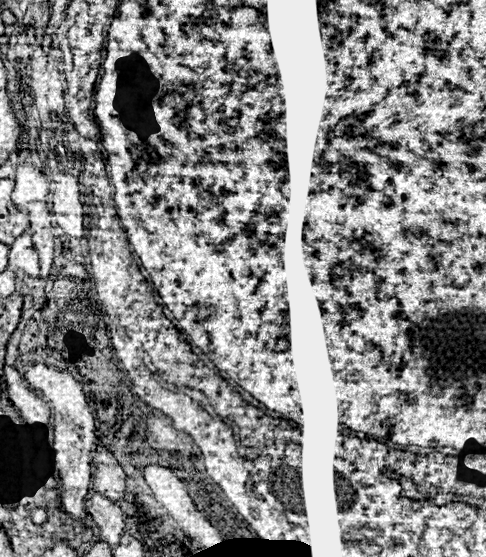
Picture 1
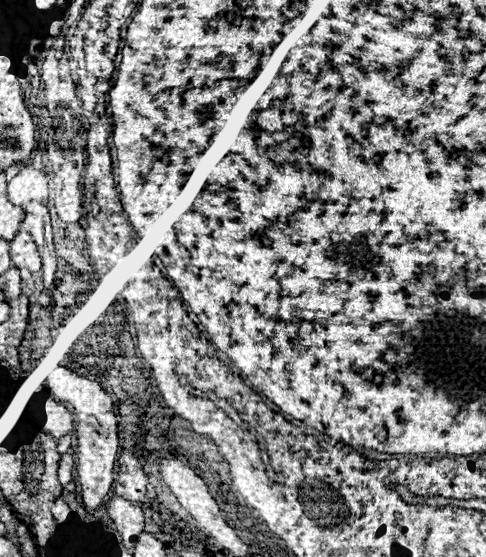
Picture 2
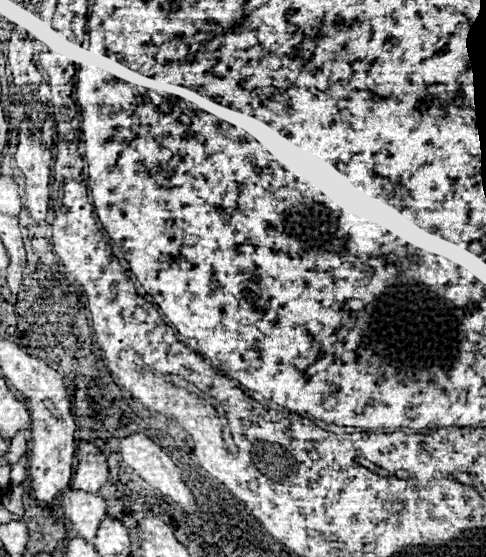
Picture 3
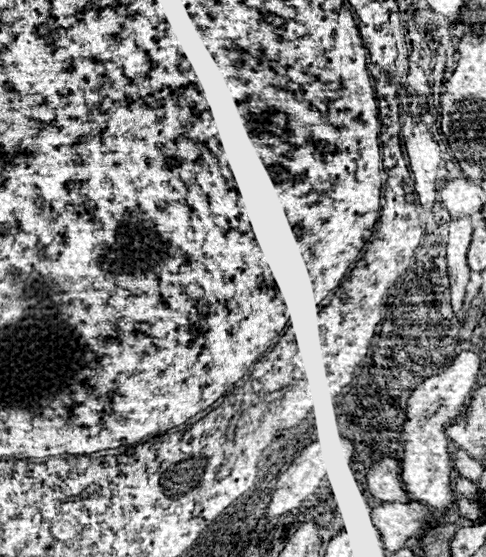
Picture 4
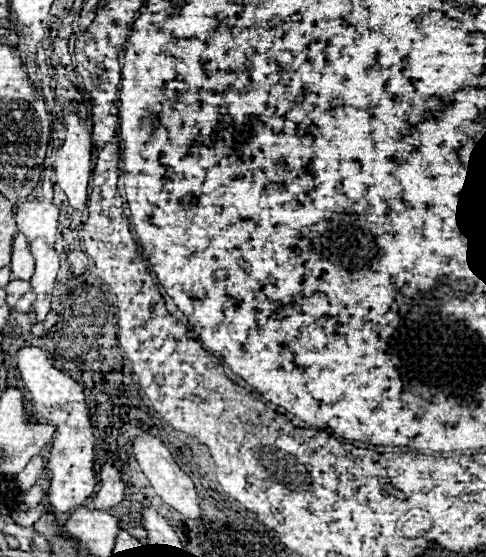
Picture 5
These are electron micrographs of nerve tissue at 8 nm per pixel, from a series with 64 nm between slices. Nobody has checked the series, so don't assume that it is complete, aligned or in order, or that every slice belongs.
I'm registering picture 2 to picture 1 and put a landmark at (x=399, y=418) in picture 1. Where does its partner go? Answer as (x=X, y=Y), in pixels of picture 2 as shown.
(x=393, y=426)

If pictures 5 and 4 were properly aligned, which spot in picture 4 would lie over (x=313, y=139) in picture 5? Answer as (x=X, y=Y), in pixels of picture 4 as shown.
(x=158, y=140)

